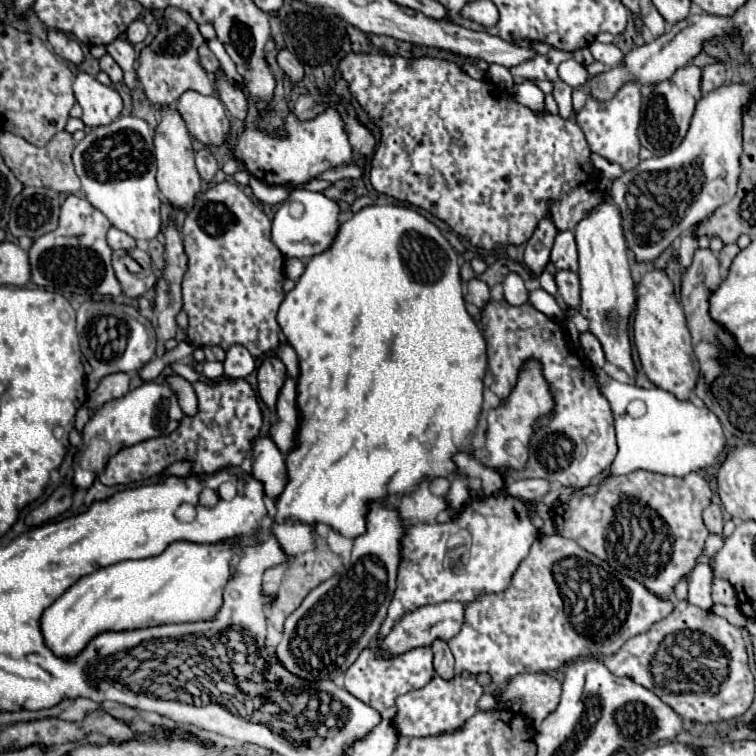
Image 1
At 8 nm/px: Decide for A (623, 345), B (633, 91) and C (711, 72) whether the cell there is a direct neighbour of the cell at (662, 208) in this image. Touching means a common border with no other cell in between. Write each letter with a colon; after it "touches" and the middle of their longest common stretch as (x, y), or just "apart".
A: touches (620, 218)
B: touches (633, 168)
C: touches (715, 88)

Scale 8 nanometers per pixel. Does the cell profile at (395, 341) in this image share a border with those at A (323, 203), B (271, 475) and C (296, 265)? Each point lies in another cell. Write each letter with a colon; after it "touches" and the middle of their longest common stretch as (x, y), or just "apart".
A: touches (328, 247)
B: touches (287, 478)
C: touches (302, 273)

